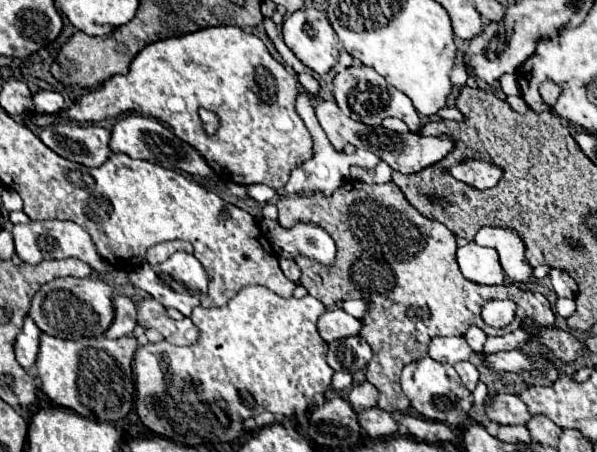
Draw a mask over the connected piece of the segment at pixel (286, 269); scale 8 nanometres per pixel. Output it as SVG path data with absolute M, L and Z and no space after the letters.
M281 258L281 260L279 260L279 264L281 264L283 274L285 274L285 276L287 276L291 282L299 284L299 276L301 276L301 272L299 272L297 264L295 264L293 260L285 260L285 258Z

